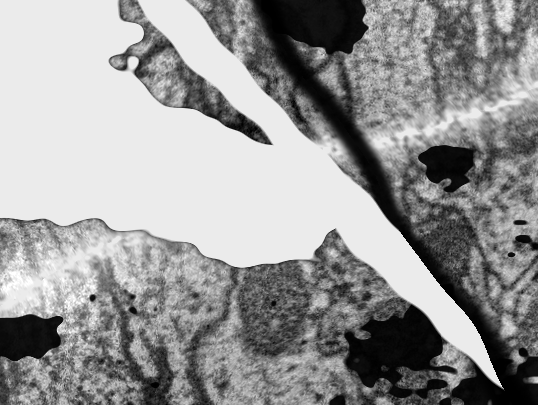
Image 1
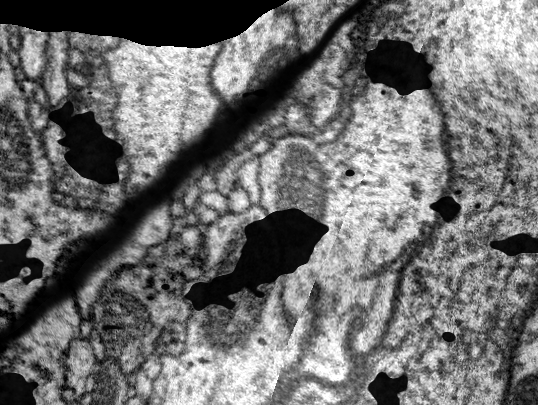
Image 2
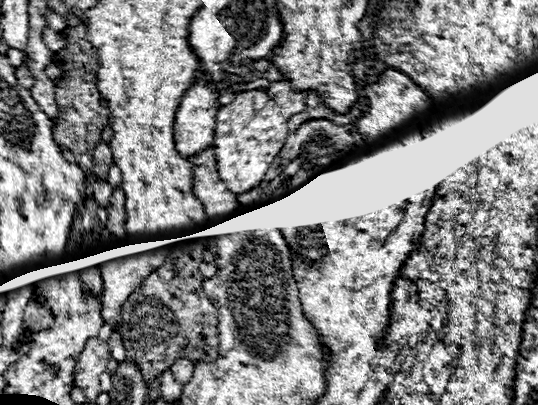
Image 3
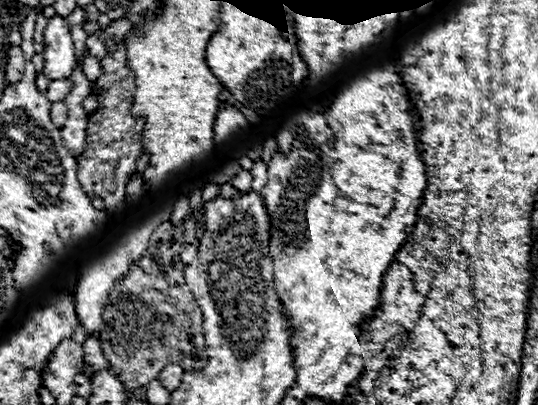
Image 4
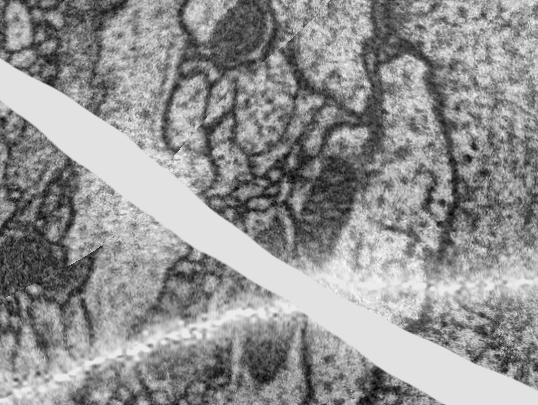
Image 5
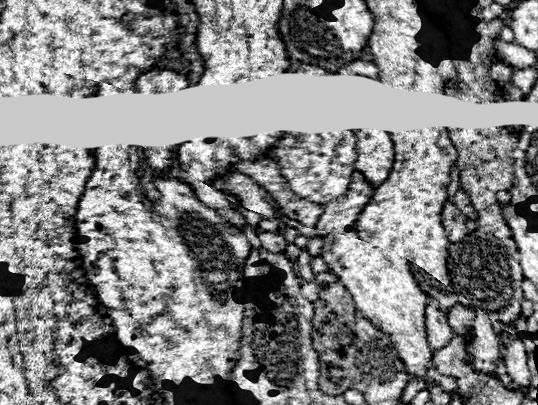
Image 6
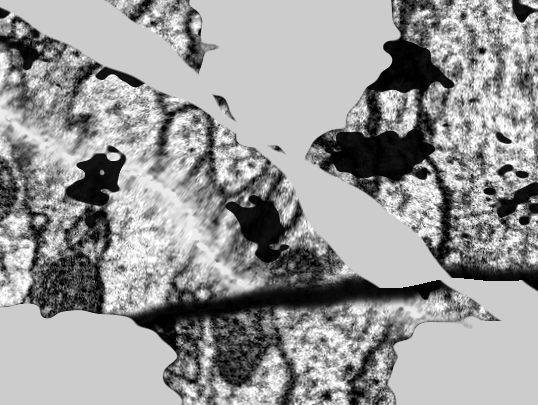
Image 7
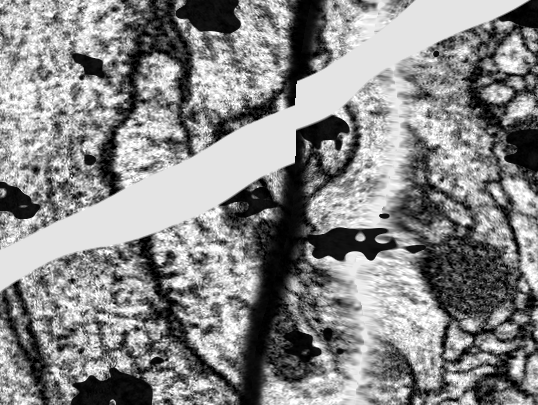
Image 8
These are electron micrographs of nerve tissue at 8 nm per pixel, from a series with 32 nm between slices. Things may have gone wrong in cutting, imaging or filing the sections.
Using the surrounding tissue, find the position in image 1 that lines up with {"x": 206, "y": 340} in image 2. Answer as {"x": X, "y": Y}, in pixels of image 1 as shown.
{"x": 292, "y": 347}

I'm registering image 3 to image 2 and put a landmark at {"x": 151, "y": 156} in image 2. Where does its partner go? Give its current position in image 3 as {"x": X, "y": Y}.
{"x": 130, "y": 118}

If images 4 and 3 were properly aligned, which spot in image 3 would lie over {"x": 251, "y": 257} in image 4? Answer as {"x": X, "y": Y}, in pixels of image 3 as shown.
{"x": 272, "y": 279}

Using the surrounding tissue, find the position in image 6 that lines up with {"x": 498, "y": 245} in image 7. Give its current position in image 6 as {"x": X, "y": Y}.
{"x": 19, "y": 253}

